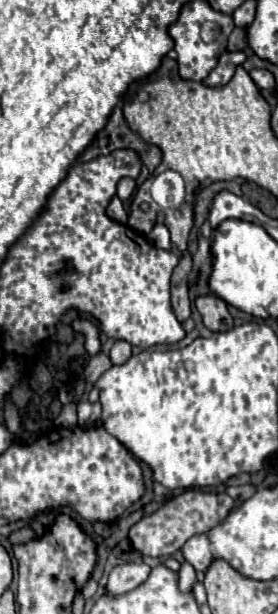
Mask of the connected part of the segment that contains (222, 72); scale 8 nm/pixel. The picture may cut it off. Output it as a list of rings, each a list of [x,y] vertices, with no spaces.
[[[226,51],[220,57],[216,69],[208,75],[208,79],[204,83],[206,85],[224,85],[224,83],[228,83],[232,79],[232,75],[234,75],[234,67],[240,65],[240,63],[244,63],[244,59],[246,59],[246,55],[240,53],[240,51],[236,51],[236,53],[228,53]]]

